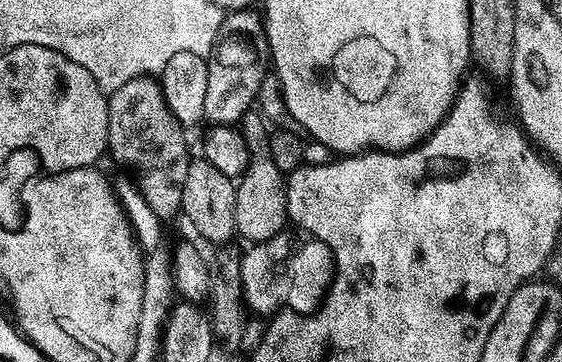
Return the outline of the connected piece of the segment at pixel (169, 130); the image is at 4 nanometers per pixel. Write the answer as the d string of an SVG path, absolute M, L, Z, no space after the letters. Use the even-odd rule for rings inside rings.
M141 74L130 82L123 83L118 90L112 92L107 108L107 153L113 160L128 168L136 170L134 183L139 193L152 208L152 212L161 220L167 220L180 212L181 190L187 170L186 140L184 126L174 118L173 111L165 100L163 88L157 79Z

